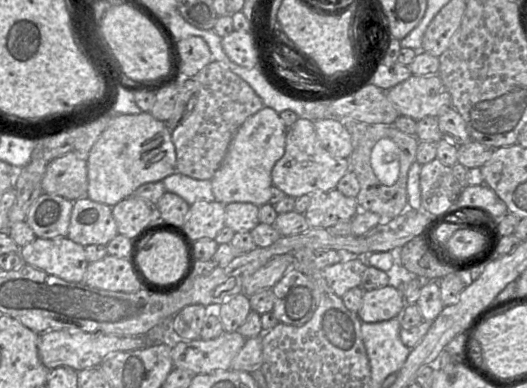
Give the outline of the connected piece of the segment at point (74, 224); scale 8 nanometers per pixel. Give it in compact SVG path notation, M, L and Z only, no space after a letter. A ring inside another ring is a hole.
M89 198L73 202L67 238L83 247L106 246L117 234L111 206Z

